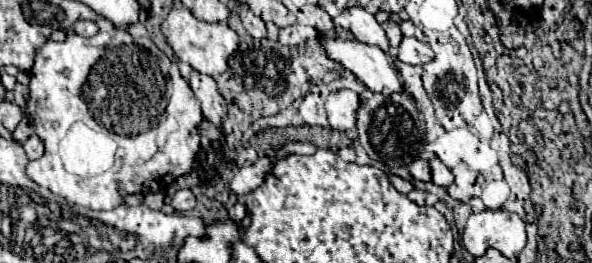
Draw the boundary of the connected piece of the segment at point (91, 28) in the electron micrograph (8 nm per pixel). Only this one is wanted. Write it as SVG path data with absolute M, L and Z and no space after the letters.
M76 21L74 33L80 37L94 37L98 33L98 25L94 21Z

